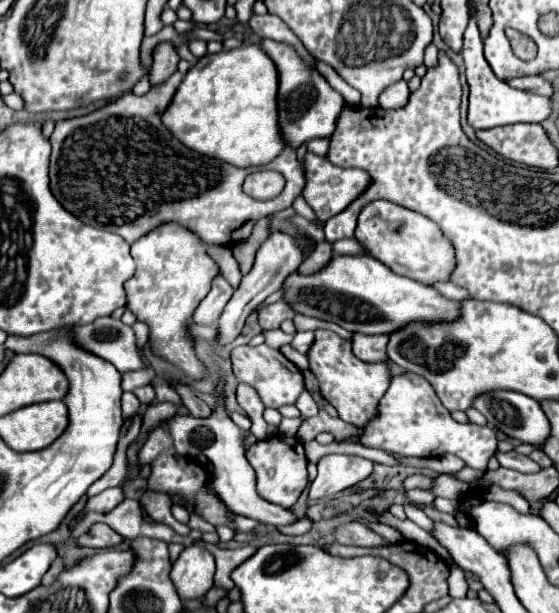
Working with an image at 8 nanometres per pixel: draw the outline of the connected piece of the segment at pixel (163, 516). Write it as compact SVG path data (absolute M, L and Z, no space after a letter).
M145 491L143 495L143 509L145 513L157 521L157 523L165 523L169 527L173 527L177 533L181 535L187 535L189 533L189 527L187 525L179 525L175 521L175 517L171 515L171 499L169 495L163 495L163 493L153 493L153 491Z

